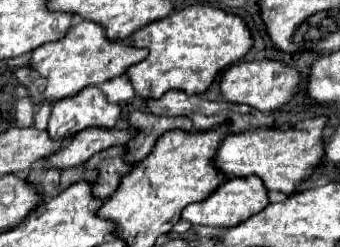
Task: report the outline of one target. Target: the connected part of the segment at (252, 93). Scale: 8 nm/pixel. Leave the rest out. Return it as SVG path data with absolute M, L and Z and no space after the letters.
M262 60L262 62L240 62L224 70L220 78L220 96L224 102L234 104L246 104L260 112L270 112L280 106L284 106L296 92L296 86L300 84L300 72L294 66L274 62L274 60Z

